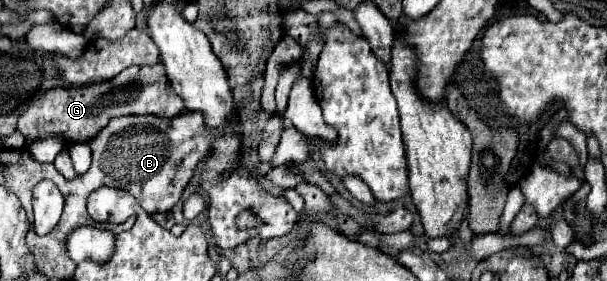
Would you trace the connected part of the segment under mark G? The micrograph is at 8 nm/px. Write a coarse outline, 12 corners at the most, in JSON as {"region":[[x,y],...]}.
{"region":[[161,66],[51,88],[19,118],[27,140],[95,138],[115,116],[179,116]]}

